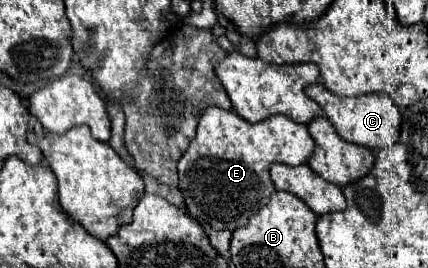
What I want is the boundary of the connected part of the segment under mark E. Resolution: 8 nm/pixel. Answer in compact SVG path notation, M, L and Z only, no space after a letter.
M208 107L204 115L200 117L196 137L192 139L188 151L182 155L178 163L178 175L180 175L180 191L184 195L186 211L190 217L200 219L208 223L212 229L228 229L236 231L238 227L244 227L250 217L254 217L270 199L270 195L276 191L272 179L270 179L270 167L274 163L284 165L304 165L314 153L314 139L310 137L306 125L300 125L288 117L272 115L270 119L264 119L256 125L248 125L240 115L234 111L224 111L220 107Z

